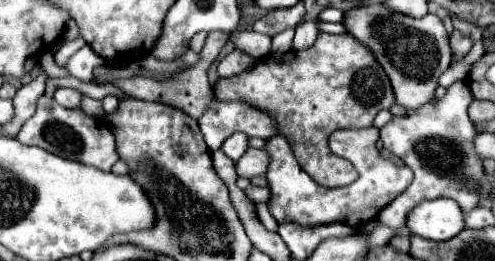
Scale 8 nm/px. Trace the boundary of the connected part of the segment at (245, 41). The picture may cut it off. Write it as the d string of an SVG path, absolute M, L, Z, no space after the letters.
M237 31L229 35L229 43L233 43L235 49L253 55L255 59L263 59L269 55L271 37L265 33L257 33L257 31Z

